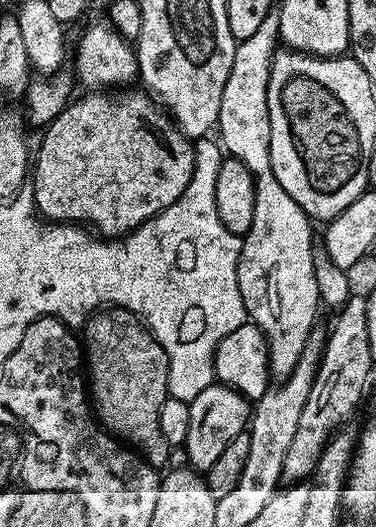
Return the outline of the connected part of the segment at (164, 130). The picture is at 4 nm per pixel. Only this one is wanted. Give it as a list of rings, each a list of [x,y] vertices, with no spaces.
[[[124,88],[111,98],[108,92],[88,92],[83,96],[77,97],[75,100],[69,101],[62,112],[58,112],[58,116],[53,122],[47,123],[44,139],[40,142],[40,147],[35,147],[34,161],[30,166],[30,193],[32,199],[36,201],[37,211],[49,222],[63,222],[65,224],[83,224],[85,227],[91,228],[97,235],[103,236],[105,239],[118,238],[137,230],[142,223],[150,220],[158,212],[162,212],[166,208],[170,208],[170,204],[174,204],[182,196],[182,192],[186,192],[186,188],[190,184],[190,176],[194,172],[194,160],[196,159],[196,151],[193,143],[185,134],[176,127],[176,123],[168,116],[168,111],[152,97],[151,94],[143,89]]]

